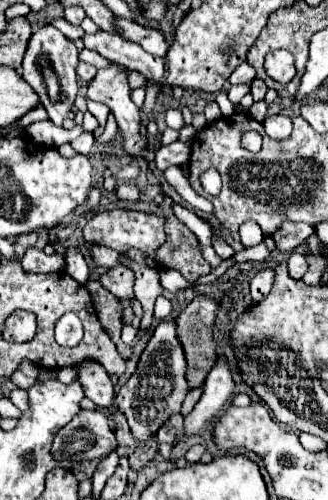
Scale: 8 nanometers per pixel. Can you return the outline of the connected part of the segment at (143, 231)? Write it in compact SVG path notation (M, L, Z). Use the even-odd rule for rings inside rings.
M105 210L95 214L87 226L83 228L83 236L91 244L101 244L109 246L117 252L127 252L129 248L139 248L145 252L149 258L153 258L153 252L165 242L165 230L163 230L165 218L163 216L153 216L145 212L131 212L131 210Z

